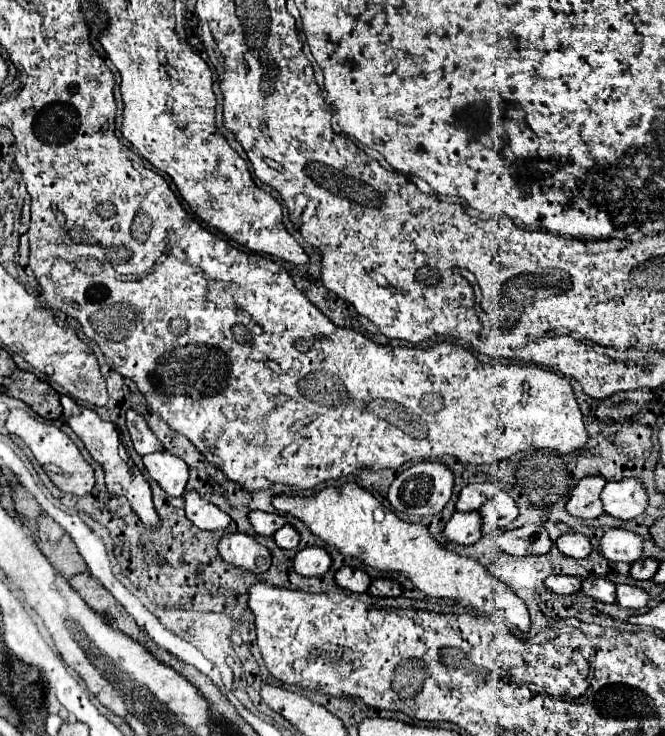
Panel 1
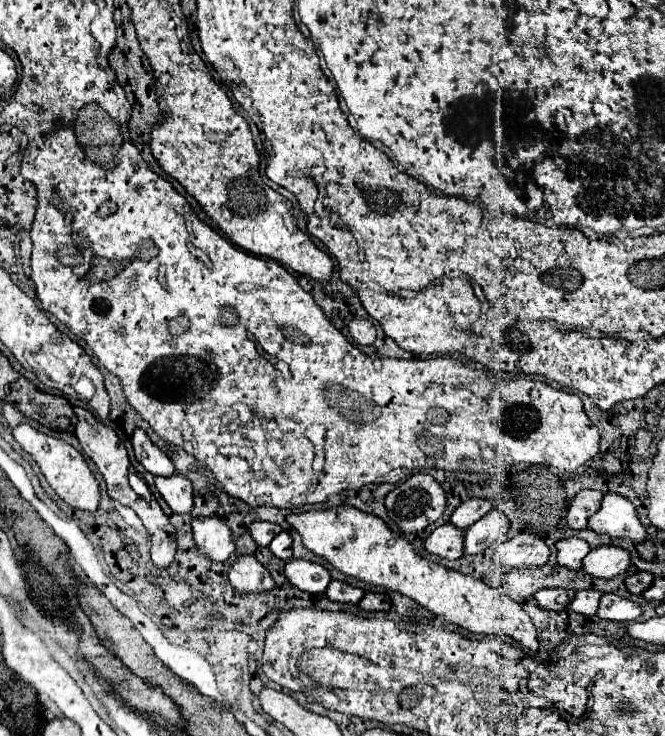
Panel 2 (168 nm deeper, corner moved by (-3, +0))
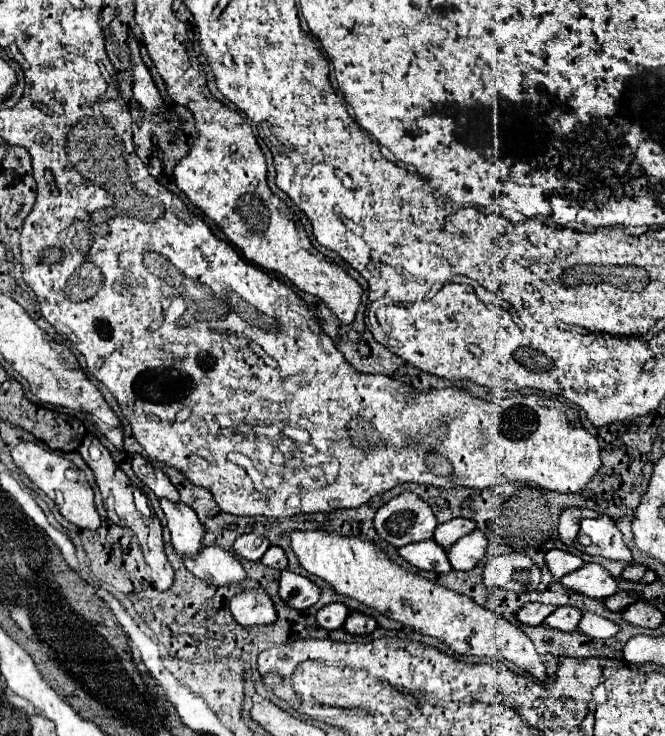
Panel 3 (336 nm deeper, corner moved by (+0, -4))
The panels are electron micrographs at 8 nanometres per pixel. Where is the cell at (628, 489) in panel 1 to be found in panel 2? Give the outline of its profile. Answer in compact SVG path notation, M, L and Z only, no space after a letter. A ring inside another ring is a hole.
M604 494L600 510L590 516L588 528L600 536L628 538L632 544L640 544L648 538L632 502L614 494Z

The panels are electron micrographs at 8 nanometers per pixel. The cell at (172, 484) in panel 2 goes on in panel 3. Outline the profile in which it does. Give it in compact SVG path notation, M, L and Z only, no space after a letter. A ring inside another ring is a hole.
M161 500L161 508L167 518L167 526L171 530L171 540L179 556L195 556L201 548L201 540L205 534L203 524L199 522L193 508L187 504L171 504L171 500Z

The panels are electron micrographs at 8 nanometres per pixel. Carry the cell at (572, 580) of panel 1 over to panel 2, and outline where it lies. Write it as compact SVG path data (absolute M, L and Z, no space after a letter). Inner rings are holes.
M544 588L544 590L538 590L534 594L534 600L536 604L540 604L540 608L546 608L546 610L562 610L568 606L568 602L574 598L574 592L570 590L560 590L560 588Z

